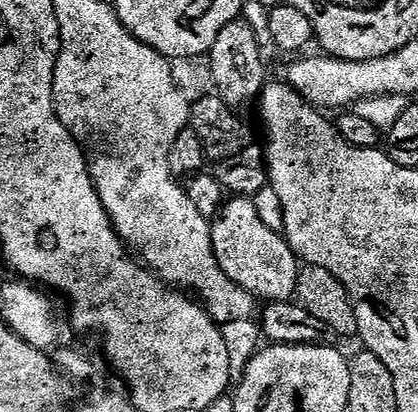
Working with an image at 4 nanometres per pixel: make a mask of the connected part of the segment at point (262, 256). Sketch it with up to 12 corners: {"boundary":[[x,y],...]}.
{"boundary":[[252,198],[211,225],[221,271],[267,303],[295,297],[300,258]]}

